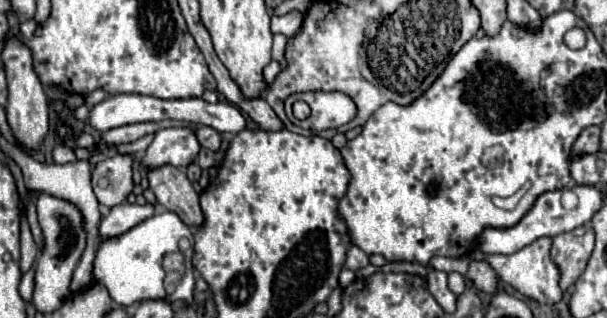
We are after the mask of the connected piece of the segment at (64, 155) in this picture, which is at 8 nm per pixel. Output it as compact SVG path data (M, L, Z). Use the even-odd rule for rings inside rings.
M56 144L52 156L54 156L54 162L74 162L74 158L76 158L74 150L66 144Z

